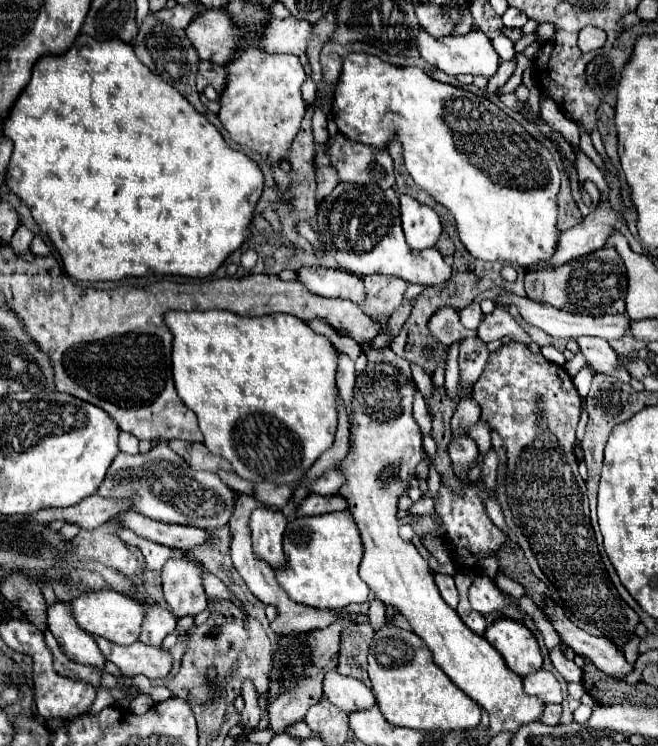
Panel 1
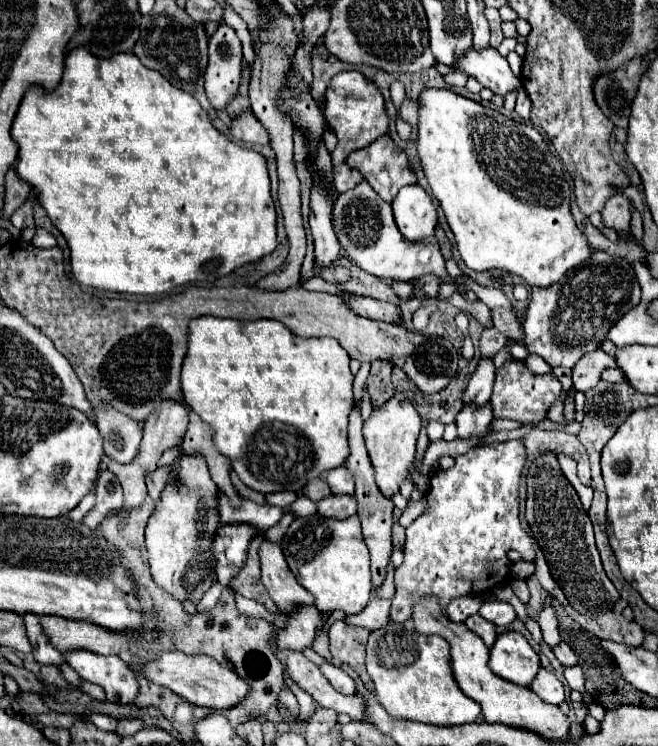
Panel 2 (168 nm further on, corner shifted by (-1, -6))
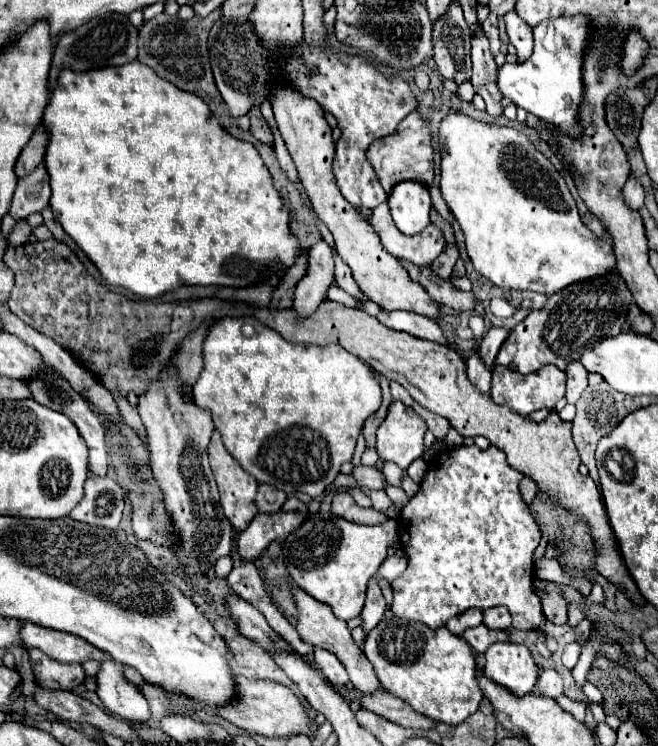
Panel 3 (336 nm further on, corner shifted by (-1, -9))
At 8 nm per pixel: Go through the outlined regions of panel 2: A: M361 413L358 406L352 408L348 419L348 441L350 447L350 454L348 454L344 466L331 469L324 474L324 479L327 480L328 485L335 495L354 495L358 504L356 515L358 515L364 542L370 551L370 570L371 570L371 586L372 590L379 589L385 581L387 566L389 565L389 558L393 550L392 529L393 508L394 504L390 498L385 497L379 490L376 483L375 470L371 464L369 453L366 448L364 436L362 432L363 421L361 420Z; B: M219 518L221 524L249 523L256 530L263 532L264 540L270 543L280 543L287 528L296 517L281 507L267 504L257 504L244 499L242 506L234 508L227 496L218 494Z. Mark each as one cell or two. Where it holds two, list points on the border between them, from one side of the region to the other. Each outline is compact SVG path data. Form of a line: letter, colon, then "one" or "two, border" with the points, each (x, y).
A: two, border (344, 465), (354, 478), (354, 494)
B: two, border (286, 510), (277, 522), (263, 532)

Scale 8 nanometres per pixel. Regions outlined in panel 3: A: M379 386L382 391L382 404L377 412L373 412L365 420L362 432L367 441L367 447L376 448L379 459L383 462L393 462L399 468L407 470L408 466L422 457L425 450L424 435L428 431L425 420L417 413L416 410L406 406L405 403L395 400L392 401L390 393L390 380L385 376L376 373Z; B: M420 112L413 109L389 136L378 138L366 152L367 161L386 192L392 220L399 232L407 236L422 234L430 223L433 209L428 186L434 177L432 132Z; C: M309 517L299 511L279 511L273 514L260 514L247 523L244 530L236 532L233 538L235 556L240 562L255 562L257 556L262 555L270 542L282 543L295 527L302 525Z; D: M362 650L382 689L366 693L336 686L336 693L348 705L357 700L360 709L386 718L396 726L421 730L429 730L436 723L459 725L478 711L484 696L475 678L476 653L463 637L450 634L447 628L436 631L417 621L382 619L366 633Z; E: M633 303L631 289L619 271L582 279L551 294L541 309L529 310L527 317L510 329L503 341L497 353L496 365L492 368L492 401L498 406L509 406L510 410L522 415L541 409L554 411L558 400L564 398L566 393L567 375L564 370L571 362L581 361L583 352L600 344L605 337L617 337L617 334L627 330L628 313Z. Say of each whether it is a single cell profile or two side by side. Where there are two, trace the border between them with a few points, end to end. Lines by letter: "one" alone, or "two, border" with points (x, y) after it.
A: two, border (392, 401), (388, 405), (383, 421), (375, 430), (374, 447)
B: two, border (427, 186), (419, 181), (400, 181), (387, 195)
C: one
D: two, border (381, 689), (393, 696), (399, 697), (416, 712), (436, 722)
E: two, border (496, 365), (506, 365), (521, 373), (528, 373), (543, 365), (554, 364), (563, 371)

